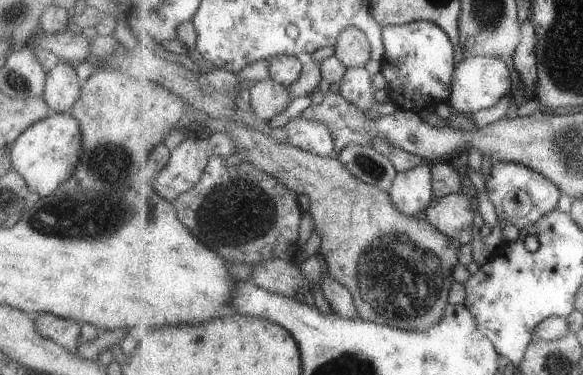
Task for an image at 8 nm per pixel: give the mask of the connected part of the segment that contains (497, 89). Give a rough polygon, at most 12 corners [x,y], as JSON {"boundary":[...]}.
{"boundary":[[466,56],[455,67],[453,112],[472,116],[515,92],[504,60]]}

